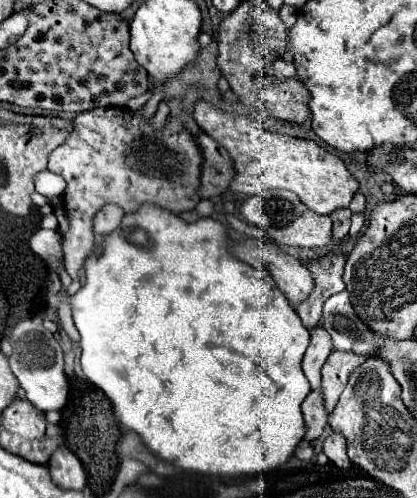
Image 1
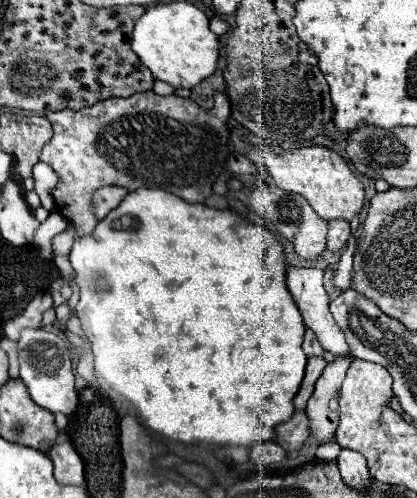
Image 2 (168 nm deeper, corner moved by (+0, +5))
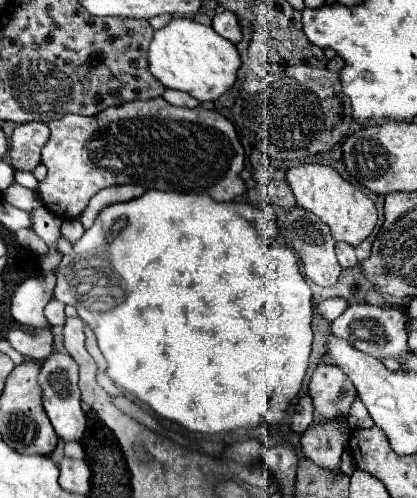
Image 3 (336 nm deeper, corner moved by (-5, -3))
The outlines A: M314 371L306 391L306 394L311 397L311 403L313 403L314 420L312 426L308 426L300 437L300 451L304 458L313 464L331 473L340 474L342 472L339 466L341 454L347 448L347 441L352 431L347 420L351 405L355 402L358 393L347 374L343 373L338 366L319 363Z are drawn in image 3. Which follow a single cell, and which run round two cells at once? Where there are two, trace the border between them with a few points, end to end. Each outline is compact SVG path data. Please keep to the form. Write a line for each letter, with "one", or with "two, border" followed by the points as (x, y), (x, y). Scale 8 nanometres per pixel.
A: two, border (312, 425), (329, 418), (339, 417), (343, 420), (343, 431), (348, 436)

